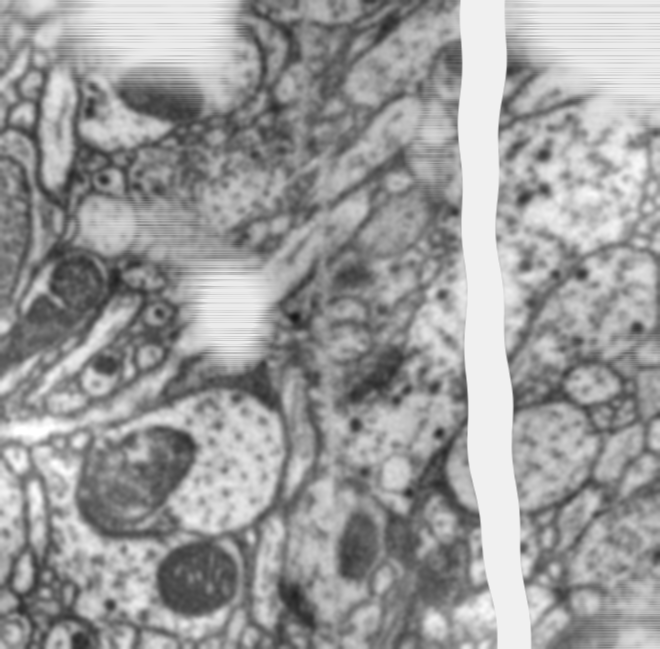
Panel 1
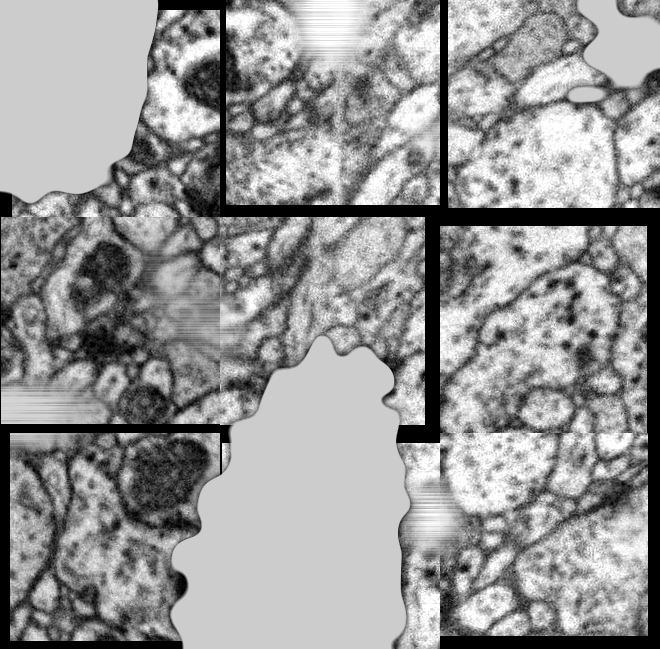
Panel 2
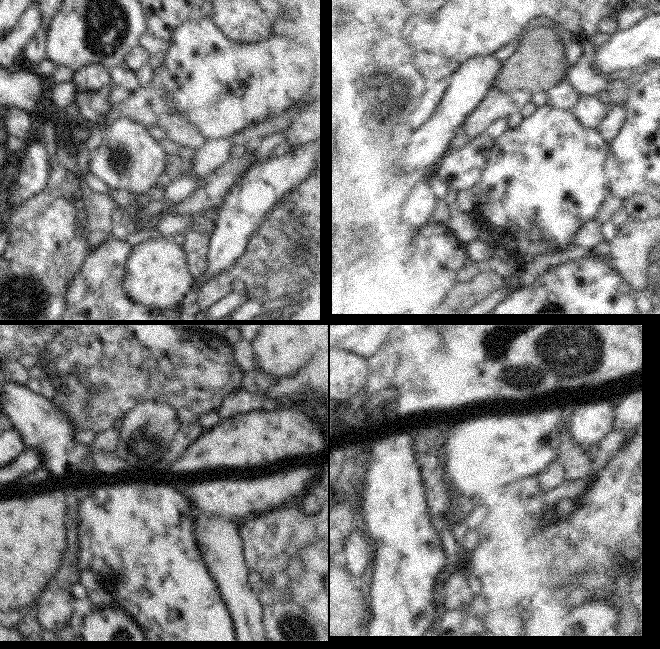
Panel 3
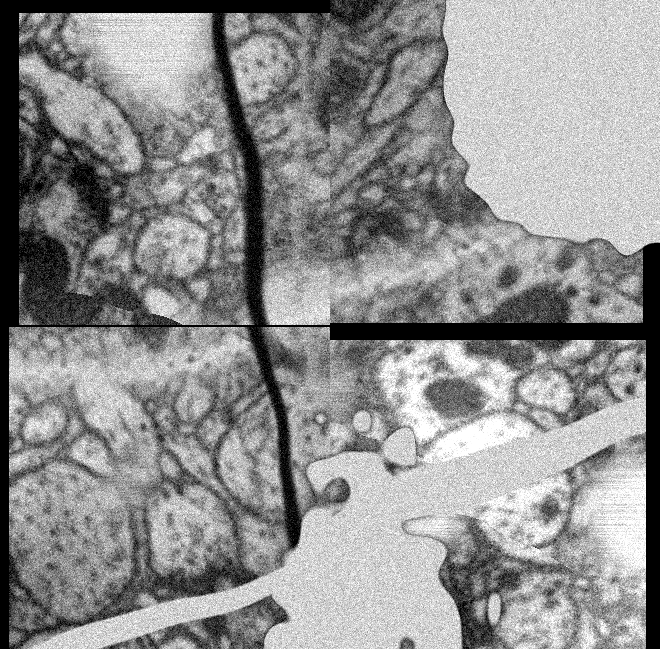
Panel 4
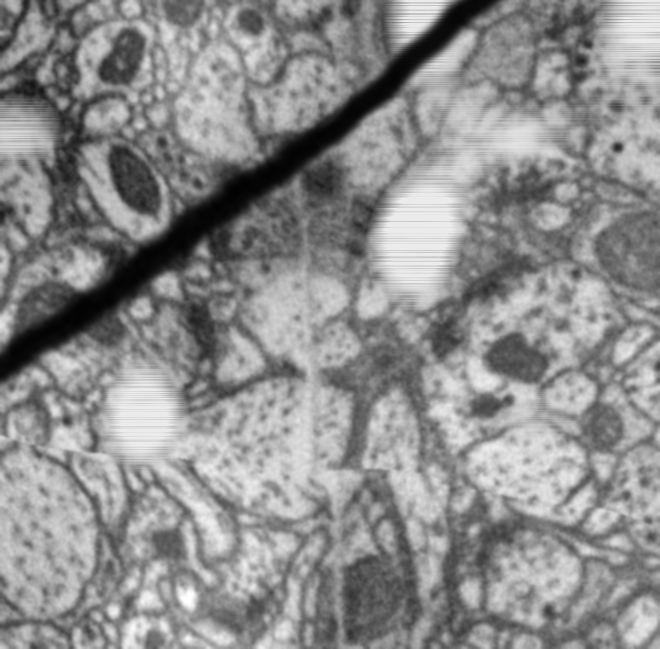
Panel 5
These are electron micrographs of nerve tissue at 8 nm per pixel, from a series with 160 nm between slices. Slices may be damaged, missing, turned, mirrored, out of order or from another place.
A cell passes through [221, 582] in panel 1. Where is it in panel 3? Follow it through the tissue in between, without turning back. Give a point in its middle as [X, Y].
[135, 528]

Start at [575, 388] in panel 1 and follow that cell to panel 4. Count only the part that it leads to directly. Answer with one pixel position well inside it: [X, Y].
[553, 389]

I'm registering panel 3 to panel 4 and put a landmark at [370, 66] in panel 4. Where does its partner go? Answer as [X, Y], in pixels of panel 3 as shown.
[435, 74]

